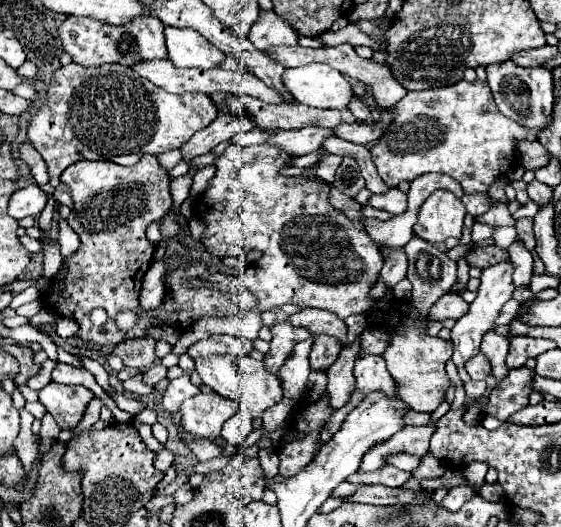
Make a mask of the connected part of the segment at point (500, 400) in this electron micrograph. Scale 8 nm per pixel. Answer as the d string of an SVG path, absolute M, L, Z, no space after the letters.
M527 366L509 370L509 374L501 378L489 394L485 412L505 422L505 418L511 418L515 412L523 410L529 404L529 394L533 392L533 378L535 370Z

